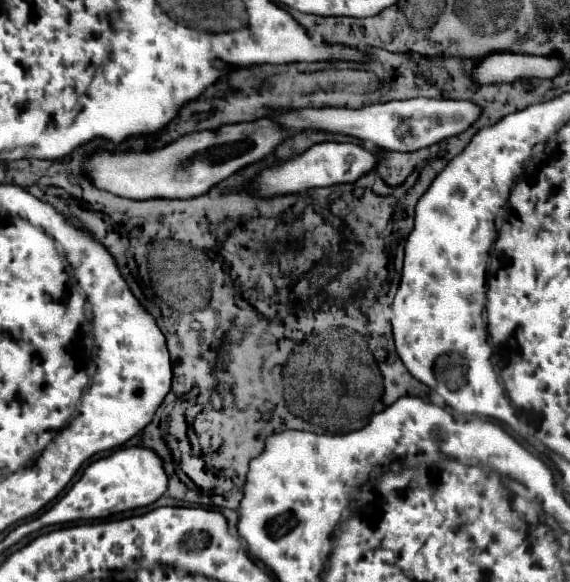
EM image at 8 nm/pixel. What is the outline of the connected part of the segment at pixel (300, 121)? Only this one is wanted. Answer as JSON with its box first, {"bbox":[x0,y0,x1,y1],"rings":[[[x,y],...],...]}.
{"bbox":[278,99,482,151],"rings":[[[406,99],[406,101],[390,101],[380,105],[366,105],[360,109],[346,107],[324,107],[324,109],[300,109],[288,111],[278,119],[288,125],[288,129],[322,129],[332,133],[344,133],[358,137],[362,141],[374,143],[386,151],[416,151],[422,147],[430,147],[446,137],[464,133],[478,121],[482,107],[472,101],[452,101],[452,99]]]}

